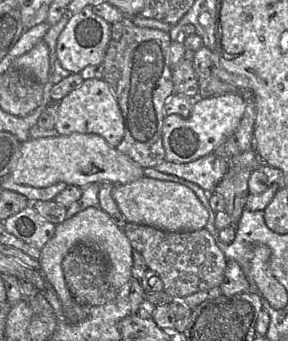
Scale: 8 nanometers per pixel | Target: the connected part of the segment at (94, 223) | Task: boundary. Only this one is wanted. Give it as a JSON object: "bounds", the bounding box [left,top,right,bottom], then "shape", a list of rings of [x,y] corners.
{"bounds":[39,207,133,323],"shape":[[[100,207],[87,208],[76,214],[74,217],[65,220],[63,223],[57,225],[54,236],[41,249],[41,254],[39,258],[39,263],[41,266],[40,271],[43,274],[45,280],[49,284],[51,284],[51,286],[56,291],[57,296],[62,305],[63,318],[70,323],[79,323],[83,321],[87,317],[86,309],[90,308],[84,307],[75,301],[66,285],[62,270],[62,261],[64,257],[72,247],[80,243],[93,245],[103,254],[108,265],[108,281],[117,291],[119,291],[132,278],[131,269],[133,265],[133,248],[130,244],[130,241],[125,235],[123,229],[119,228],[111,219],[111,217],[106,212],[104,212]]]}

